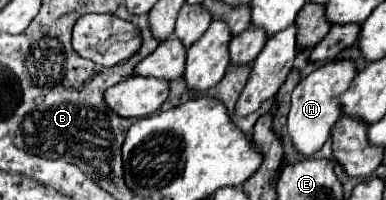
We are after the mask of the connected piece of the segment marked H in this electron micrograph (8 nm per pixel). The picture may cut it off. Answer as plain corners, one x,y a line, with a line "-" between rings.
333,61
315,69
309,77
301,79
299,85
291,93
291,111
287,115
287,133
293,143
293,149
299,155
311,157
317,153
323,143
329,139
329,131
333,123
341,117
341,109
337,109
339,95
351,85
355,77
355,65
351,61

